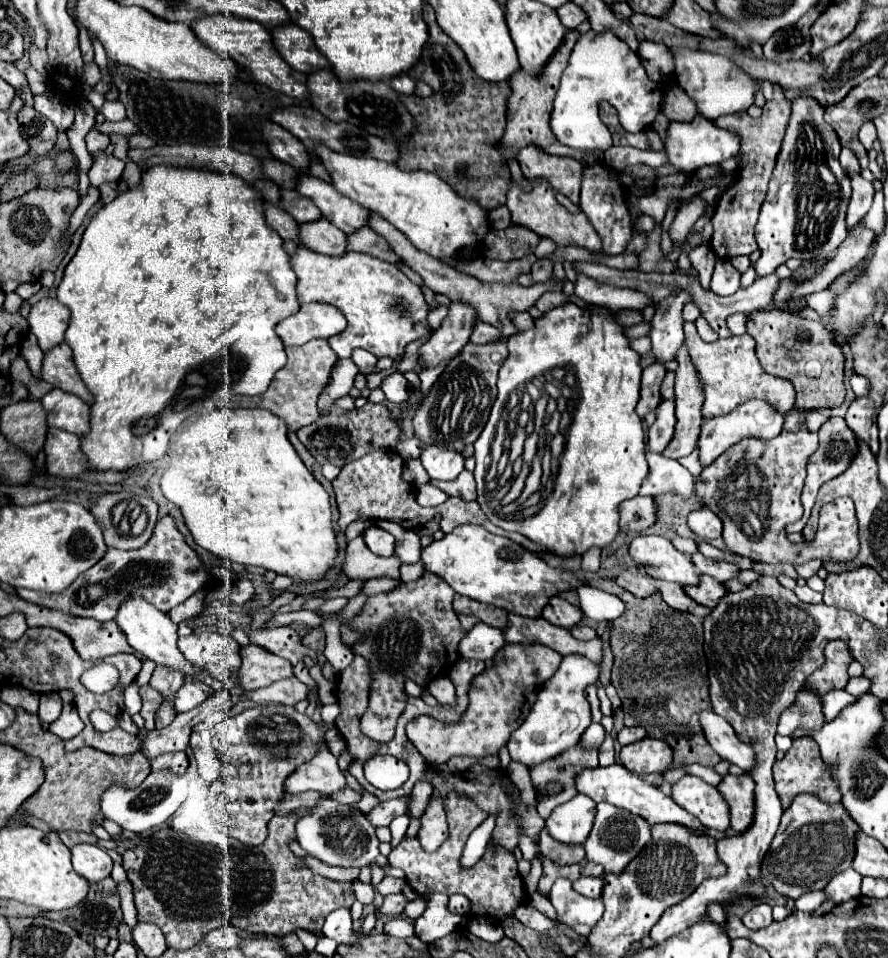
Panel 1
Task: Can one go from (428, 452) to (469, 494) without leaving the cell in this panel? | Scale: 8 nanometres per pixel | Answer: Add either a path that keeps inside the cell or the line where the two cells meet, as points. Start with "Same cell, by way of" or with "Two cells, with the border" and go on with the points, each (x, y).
Two cells, with the border (430, 479), (453, 481), (464, 469)

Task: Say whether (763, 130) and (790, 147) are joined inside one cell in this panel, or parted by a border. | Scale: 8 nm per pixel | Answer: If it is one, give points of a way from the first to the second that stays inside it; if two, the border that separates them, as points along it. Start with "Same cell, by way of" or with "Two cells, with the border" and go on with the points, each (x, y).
Two cells, with the border (757, 220), (760, 207), (766, 198), (768, 183), (789, 123), (791, 101)

